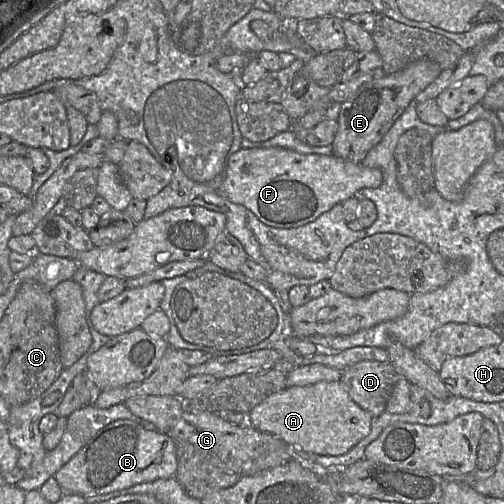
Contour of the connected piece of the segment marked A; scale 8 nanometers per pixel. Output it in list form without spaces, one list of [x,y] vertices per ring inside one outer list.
[[[341,381],[284,388],[255,406],[247,418],[250,426],[278,437],[304,454],[331,456],[347,453],[368,436],[373,420],[352,400]]]

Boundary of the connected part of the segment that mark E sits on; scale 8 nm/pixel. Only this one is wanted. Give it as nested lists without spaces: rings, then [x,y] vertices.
[[[421,59],[404,69],[363,84],[355,94],[341,104],[338,129],[331,144],[333,155],[342,160],[360,164],[401,116],[409,103],[431,84],[442,72],[434,61]]]

